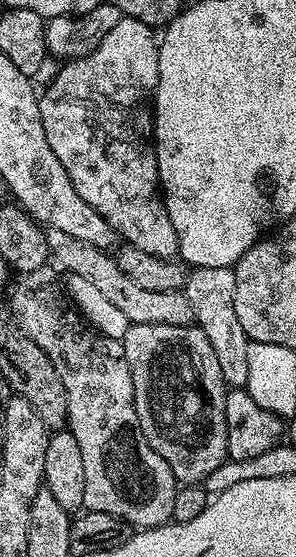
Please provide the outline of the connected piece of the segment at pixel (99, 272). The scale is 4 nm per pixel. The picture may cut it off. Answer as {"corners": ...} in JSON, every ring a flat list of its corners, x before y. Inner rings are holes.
{"corners":[[51,228,46,230,50,256,54,262,68,274,90,279,99,293,103,295,110,308,122,311,130,324,163,323,165,326,187,326,194,324,194,308,186,299,182,290,177,291,145,291,123,275,118,267,116,258,106,250,92,247,81,239,72,238,63,231],[64,268,64,269,63,269]]}

